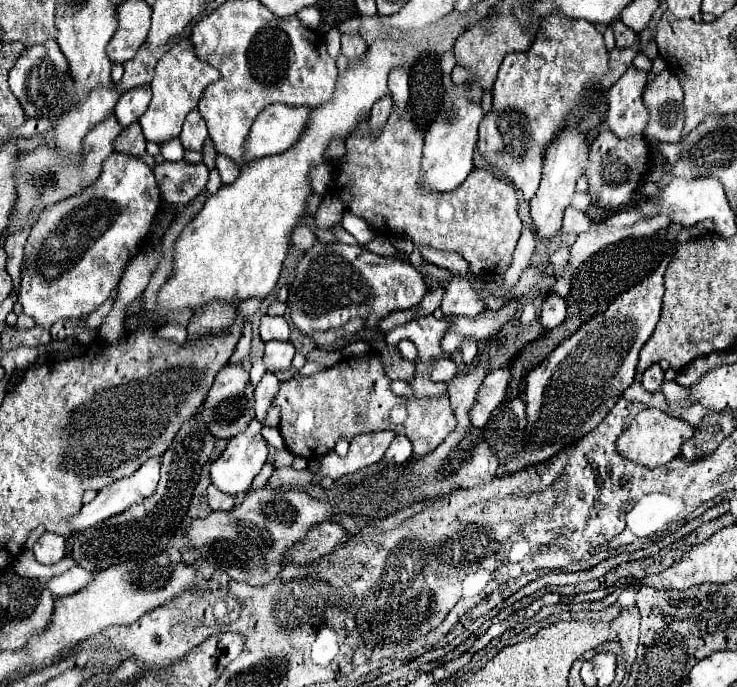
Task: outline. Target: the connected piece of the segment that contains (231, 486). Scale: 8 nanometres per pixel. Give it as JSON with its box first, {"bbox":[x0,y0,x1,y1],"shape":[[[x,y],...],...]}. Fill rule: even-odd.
{"bbox":[210,418,268,496],"shape":[[[254,418],[250,422],[250,426],[246,428],[246,432],[240,434],[240,436],[232,436],[228,440],[228,446],[220,454],[220,458],[210,464],[210,482],[218,490],[222,490],[226,494],[232,494],[232,496],[248,492],[254,476],[260,472],[260,468],[268,460],[268,446],[266,446],[266,442],[264,442],[264,438],[260,434],[260,428],[263,428],[263,424]]]}

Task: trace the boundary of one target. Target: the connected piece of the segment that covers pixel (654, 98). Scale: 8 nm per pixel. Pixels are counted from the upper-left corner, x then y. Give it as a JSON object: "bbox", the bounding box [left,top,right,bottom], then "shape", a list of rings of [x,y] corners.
{"bbox":[644,70,684,142],"shape":[[[672,70],[660,72],[644,90],[644,104],[650,112],[644,136],[654,142],[678,142],[684,128],[682,86]]]}

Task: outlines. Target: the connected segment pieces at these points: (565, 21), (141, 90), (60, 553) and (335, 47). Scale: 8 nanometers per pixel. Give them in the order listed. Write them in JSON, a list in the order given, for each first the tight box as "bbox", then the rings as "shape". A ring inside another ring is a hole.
[{"bbox":[478,13,608,200],"shape":[[[552,13],[526,52],[512,52],[504,58],[494,82],[492,110],[480,122],[478,150],[530,200],[540,184],[540,170],[546,146],[558,126],[584,96],[588,82],[608,70],[608,50],[602,34],[588,20],[573,20]]]},{"bbox":[114,86,152,128],"shape":[[[138,86],[138,88],[132,88],[128,92],[124,92],[114,108],[114,114],[116,118],[120,120],[120,124],[126,128],[128,124],[136,122],[146,110],[148,110],[148,104],[150,104],[150,96],[152,96],[152,90],[150,86]]]},{"bbox":[32,532,66,564],"shape":[[[44,532],[36,540],[36,544],[34,544],[32,550],[34,550],[34,558],[40,564],[56,564],[58,560],[64,558],[64,550],[66,550],[64,536],[54,534],[54,532]]]},{"bbox":[326,28,341,59],"shape":[[[330,28],[326,32],[326,46],[328,46],[330,57],[337,59],[341,52],[341,33],[338,31],[338,28]]]}]

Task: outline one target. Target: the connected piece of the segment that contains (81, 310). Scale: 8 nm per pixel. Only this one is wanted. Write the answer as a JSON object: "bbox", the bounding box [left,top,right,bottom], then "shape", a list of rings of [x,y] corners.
{"bbox":[18,154,160,330],"shape":[[[112,154],[106,158],[102,172],[92,186],[88,186],[80,196],[74,196],[74,200],[64,198],[58,204],[44,208],[34,224],[24,248],[26,268],[18,292],[18,302],[22,304],[24,314],[34,318],[34,322],[44,330],[50,330],[50,326],[58,320],[86,318],[90,312],[94,312],[118,286],[122,268],[128,264],[128,260],[138,254],[138,244],[148,234],[158,206],[160,190],[148,164],[136,160],[134,156],[122,154]]]}

